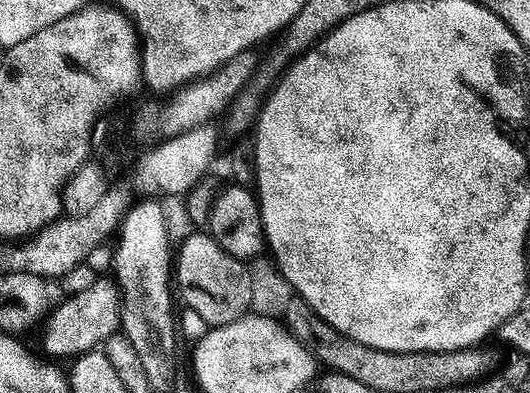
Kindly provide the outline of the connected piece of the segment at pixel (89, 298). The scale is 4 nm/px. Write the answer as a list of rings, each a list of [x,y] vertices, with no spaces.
[[[99,278],[90,289],[86,289],[77,295],[68,295],[64,300],[57,302],[56,306],[52,308],[50,314],[47,316],[44,327],[44,351],[53,360],[58,359],[71,360],[73,357],[84,355],[90,350],[99,348],[105,339],[109,339],[111,335],[117,334],[118,328],[121,326],[120,322],[120,305],[122,302],[120,288],[116,286],[111,278]]]

